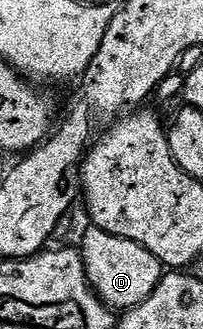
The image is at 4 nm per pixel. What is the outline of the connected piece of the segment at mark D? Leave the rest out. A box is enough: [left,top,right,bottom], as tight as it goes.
[78,225,162,311]

